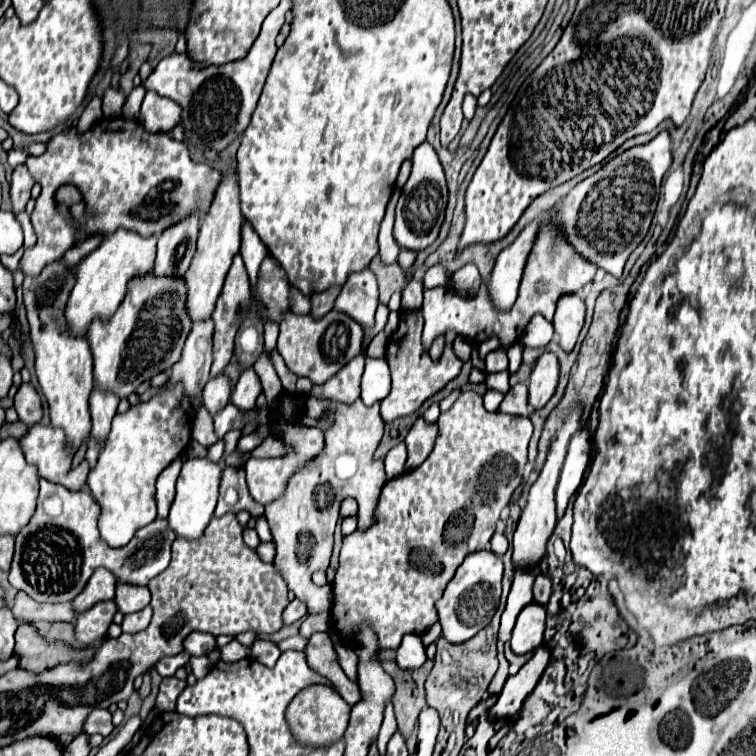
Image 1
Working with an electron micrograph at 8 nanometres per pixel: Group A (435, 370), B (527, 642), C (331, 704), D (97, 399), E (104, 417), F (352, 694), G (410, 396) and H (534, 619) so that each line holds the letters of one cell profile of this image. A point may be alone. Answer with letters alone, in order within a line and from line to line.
A G
B H
C
D E
F

